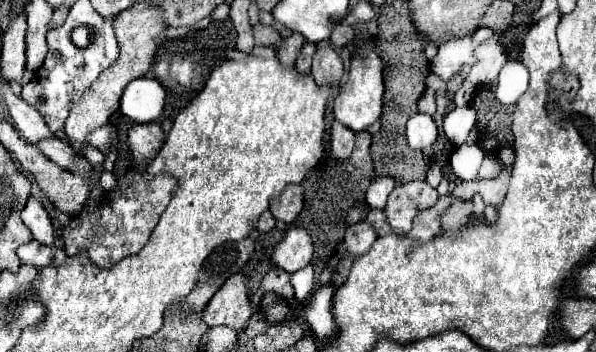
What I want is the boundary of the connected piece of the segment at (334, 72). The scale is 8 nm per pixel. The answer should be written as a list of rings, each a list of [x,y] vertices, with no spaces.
[[[324,44],[316,50],[312,62],[312,76],[318,84],[322,82],[336,84],[342,78],[342,58],[332,48],[332,44]]]

